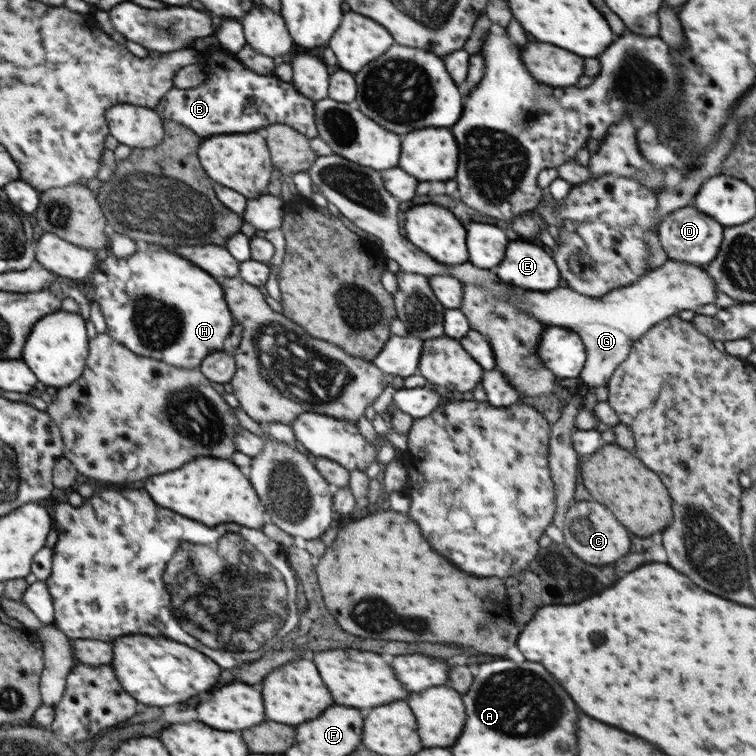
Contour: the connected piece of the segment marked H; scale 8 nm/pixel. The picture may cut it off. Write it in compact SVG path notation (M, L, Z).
M139 246L126 258L103 255L94 270L92 286L94 302L100 305L108 335L140 356L161 360L178 368L198 368L206 356L226 349L227 339L236 323L228 308L222 285L198 265L168 248Z

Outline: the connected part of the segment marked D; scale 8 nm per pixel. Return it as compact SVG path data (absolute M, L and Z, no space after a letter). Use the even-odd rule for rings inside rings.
M691 205L666 215L660 222L657 238L668 259L705 267L716 258L723 242L723 233L722 224Z

